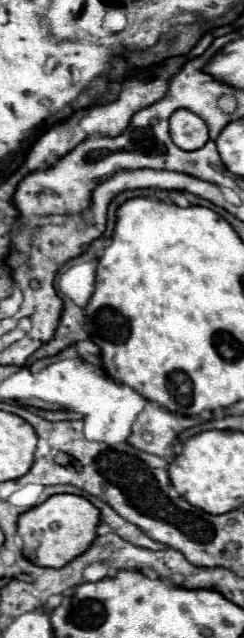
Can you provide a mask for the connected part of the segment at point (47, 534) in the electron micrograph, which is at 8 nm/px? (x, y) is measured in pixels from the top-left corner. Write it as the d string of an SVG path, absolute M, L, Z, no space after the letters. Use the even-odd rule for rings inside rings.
M51 495L39 507L29 509L17 521L19 535L25 541L23 553L39 567L65 567L75 557L83 555L97 539L101 511L81 495ZM55 525L55 529L53 529Z

